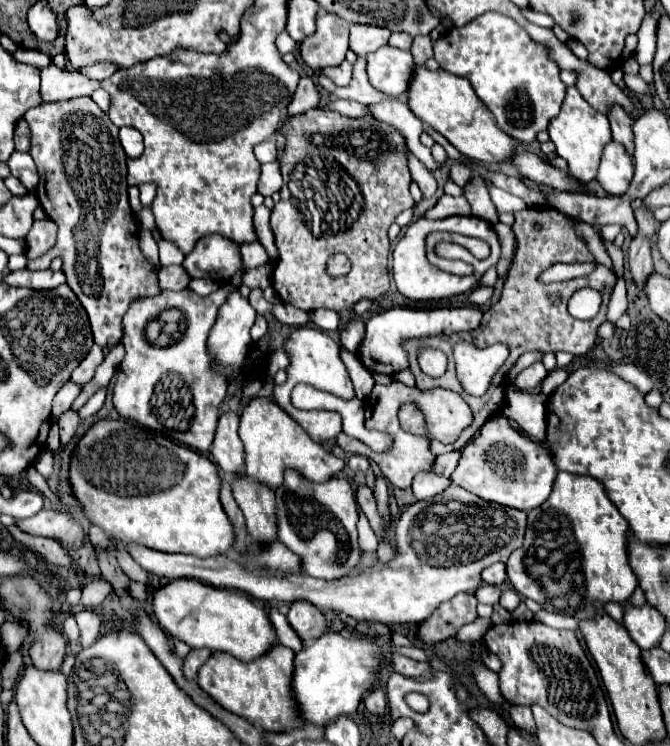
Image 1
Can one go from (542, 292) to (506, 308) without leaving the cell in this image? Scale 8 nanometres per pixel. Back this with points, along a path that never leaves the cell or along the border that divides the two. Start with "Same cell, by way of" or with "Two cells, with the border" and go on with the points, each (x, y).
Same cell, by way of (523, 294)

